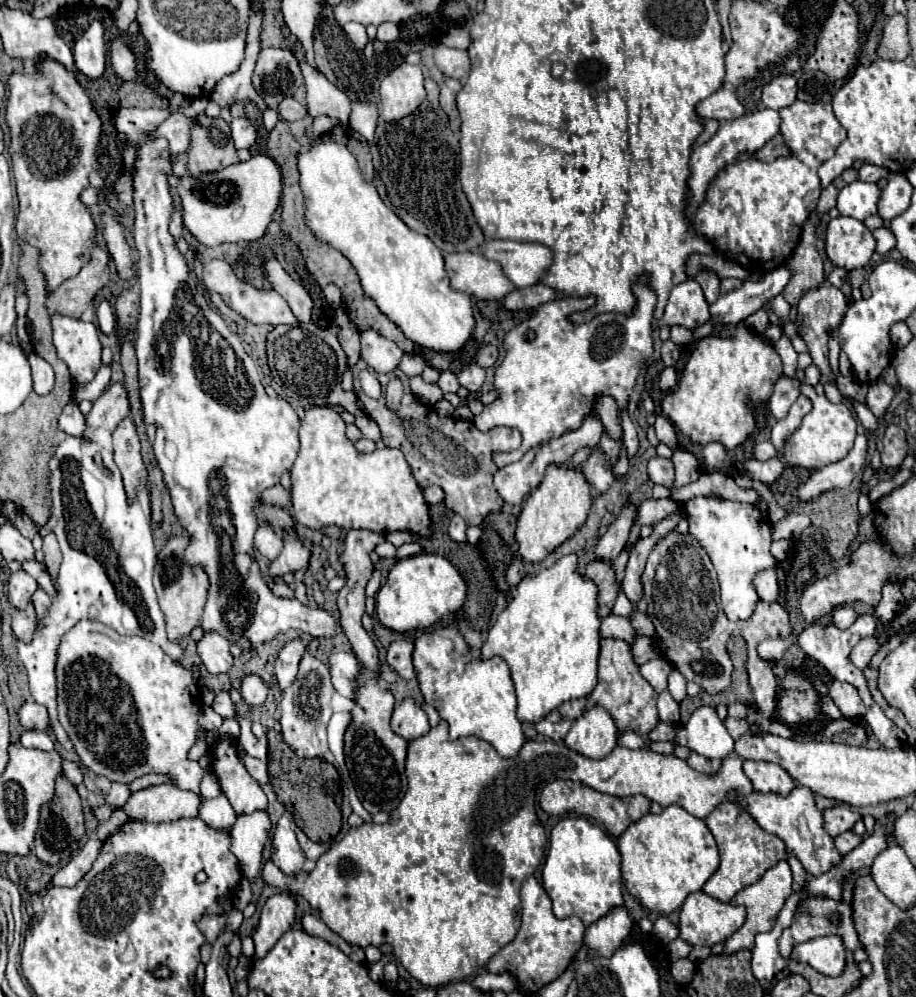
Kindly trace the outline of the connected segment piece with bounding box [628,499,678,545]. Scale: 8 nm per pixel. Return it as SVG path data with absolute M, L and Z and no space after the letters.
M648 499L642 501L638 507L638 521L632 527L628 545L636 543L640 537L640 527L642 525L656 525L664 521L666 517L672 517L672 513L678 511L678 503L674 499Z

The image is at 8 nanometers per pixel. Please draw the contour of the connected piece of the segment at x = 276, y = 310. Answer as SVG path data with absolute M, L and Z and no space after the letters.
M208 261L208 263L204 263L204 285L208 287L208 291L220 293L222 299L236 313L240 313L244 319L248 319L252 323L268 323L268 325L282 325L282 323L294 325L296 323L296 317L292 315L288 303L284 301L284 297L280 297L280 293L262 291L262 289L256 289L256 287L240 281L226 261Z

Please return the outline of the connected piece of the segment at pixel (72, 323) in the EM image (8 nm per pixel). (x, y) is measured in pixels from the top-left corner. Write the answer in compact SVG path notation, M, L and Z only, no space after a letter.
M56 315L52 317L52 329L58 357L68 365L74 383L90 383L102 365L102 345L96 325Z

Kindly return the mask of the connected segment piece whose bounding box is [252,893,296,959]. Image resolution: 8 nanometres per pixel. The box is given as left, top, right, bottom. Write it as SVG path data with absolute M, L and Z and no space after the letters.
M278 893L266 901L260 913L260 923L252 935L256 945L254 959L268 955L268 951L276 945L276 941L290 929L294 913L296 913L296 903L292 899L292 893Z

